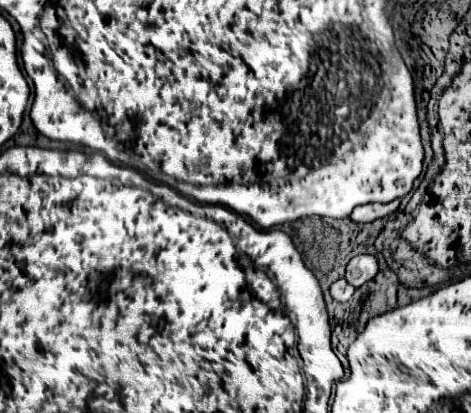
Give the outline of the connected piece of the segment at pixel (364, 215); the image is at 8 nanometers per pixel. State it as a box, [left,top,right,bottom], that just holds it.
[349,201,399,223]

